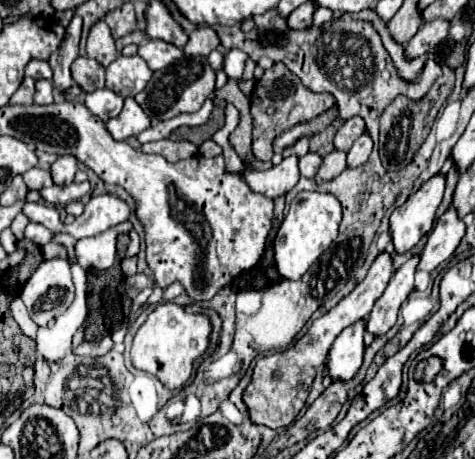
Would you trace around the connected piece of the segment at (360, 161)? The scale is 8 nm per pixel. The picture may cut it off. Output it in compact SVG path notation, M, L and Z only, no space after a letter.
M362 133L362 135L354 141L352 149L348 151L348 157L346 157L348 167L352 167L352 169L354 169L354 167L364 165L364 163L368 161L370 153L372 153L372 139L368 137L368 133Z

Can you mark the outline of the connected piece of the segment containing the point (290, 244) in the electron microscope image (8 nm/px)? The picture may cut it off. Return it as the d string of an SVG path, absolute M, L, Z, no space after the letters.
M318 191L298 193L298 197L290 203L288 215L284 217L274 239L274 263L278 273L290 281L300 279L338 237L340 219L342 219L342 207L330 193L318 193Z

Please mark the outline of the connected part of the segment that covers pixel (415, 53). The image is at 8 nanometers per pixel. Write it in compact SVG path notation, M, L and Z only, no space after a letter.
M436 19L436 21L428 21L420 27L420 31L406 43L404 47L404 55L406 59L416 59L424 53L428 53L432 47L436 47L442 39L446 39L450 29L450 23L444 19Z

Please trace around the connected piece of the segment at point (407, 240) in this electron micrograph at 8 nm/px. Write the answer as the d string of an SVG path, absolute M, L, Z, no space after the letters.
M438 173L430 177L408 201L394 209L390 217L390 233L396 247L396 253L410 251L422 235L432 229L436 209L442 201L446 185L446 175Z

